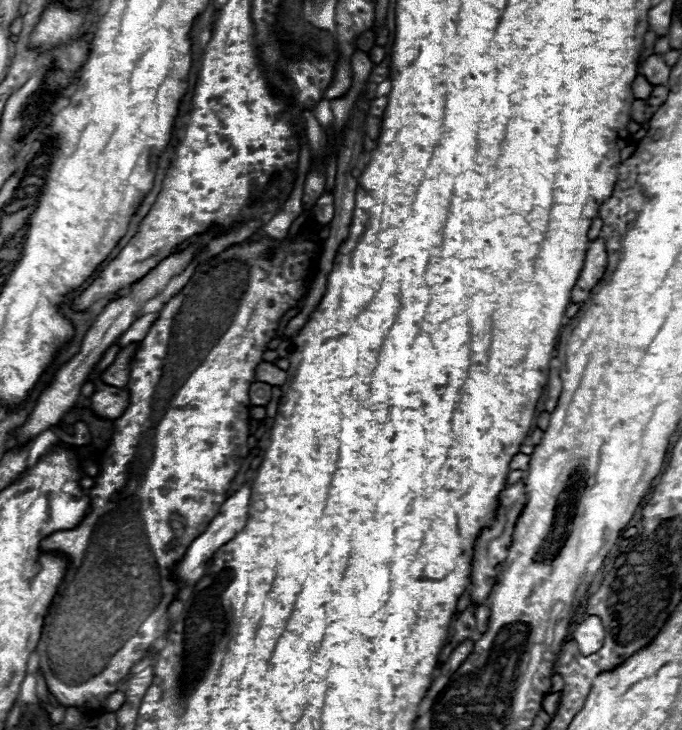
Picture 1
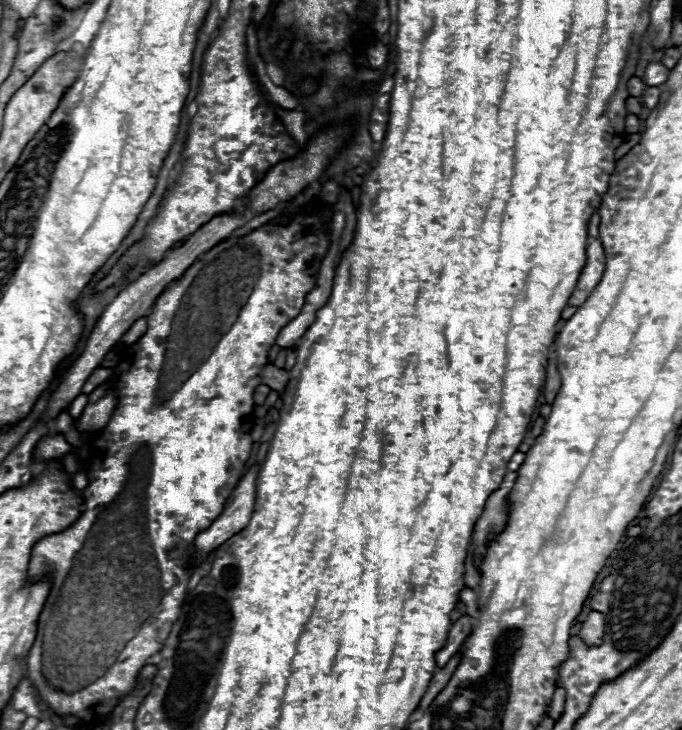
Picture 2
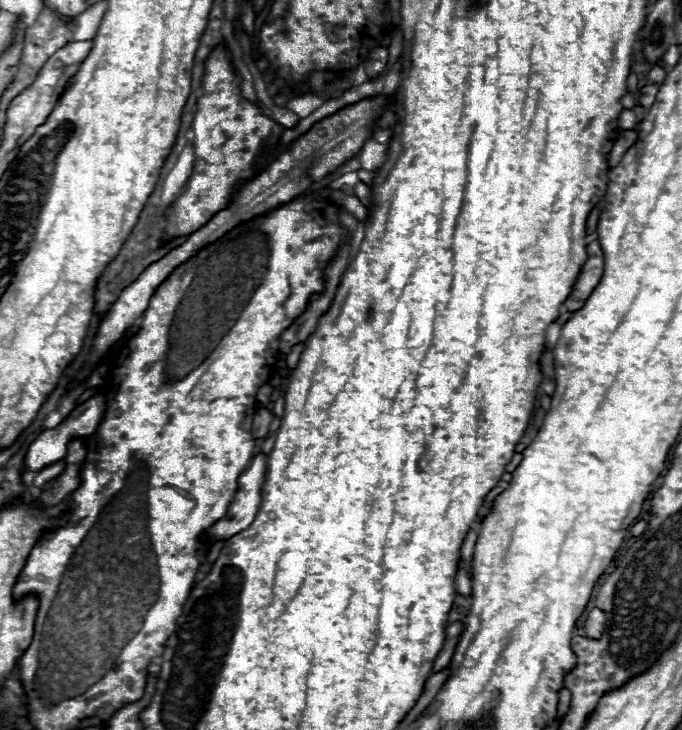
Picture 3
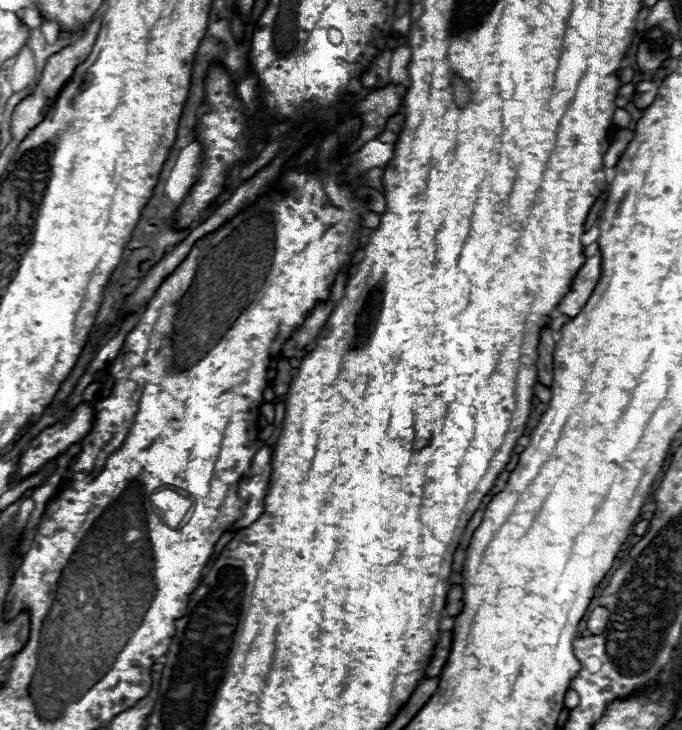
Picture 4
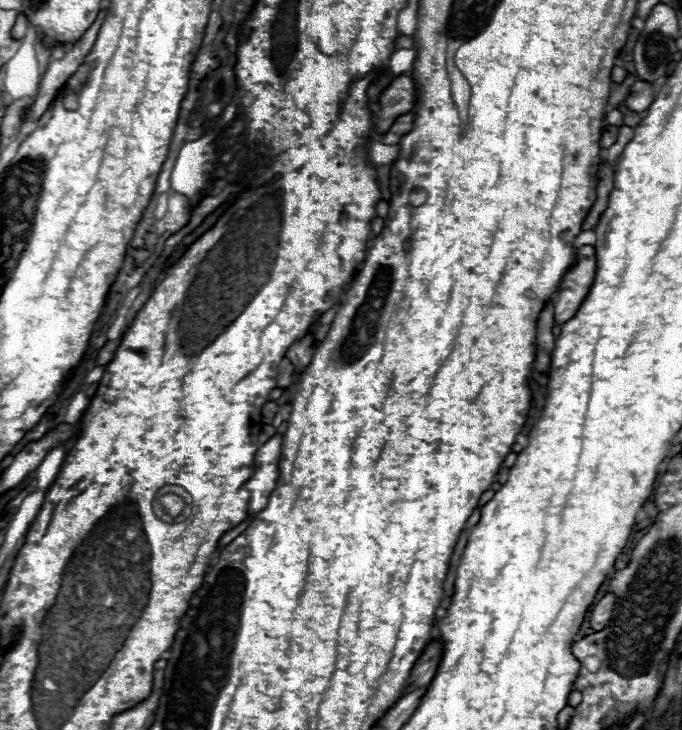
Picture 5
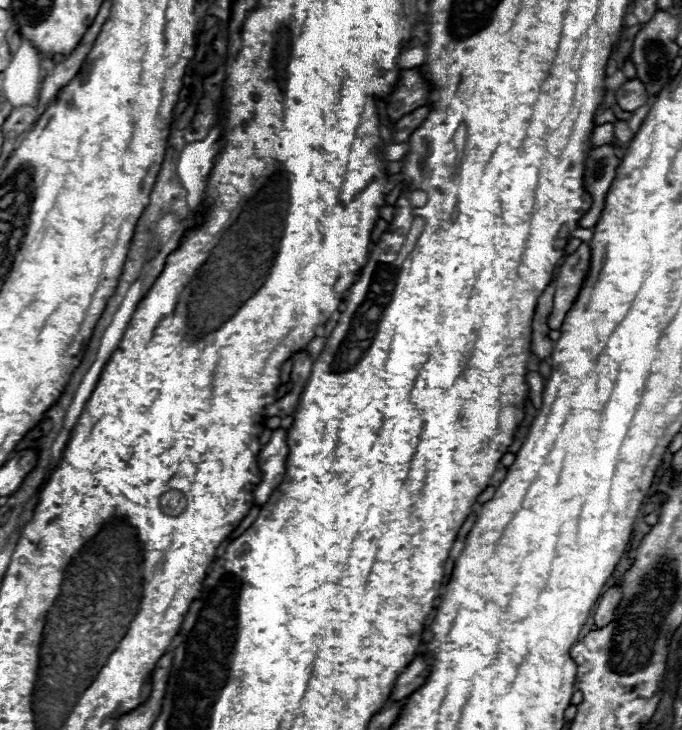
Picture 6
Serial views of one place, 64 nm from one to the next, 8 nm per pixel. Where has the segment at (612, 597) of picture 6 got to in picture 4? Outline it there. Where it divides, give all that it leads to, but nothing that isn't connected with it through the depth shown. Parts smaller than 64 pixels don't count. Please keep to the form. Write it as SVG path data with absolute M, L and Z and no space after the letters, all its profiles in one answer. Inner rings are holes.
M598 606L590 612L588 616L588 630L590 634L602 634L602 630L606 628L606 622L608 622L608 610Z

